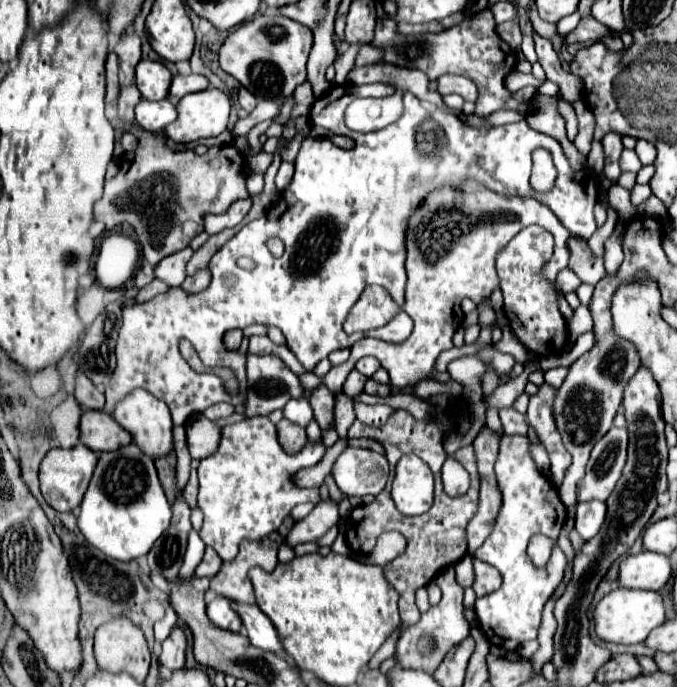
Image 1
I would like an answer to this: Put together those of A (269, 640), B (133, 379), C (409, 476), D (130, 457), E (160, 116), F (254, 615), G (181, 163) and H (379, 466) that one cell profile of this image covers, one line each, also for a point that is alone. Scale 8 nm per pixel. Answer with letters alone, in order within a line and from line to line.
A F
B
C
D
E
G
H

